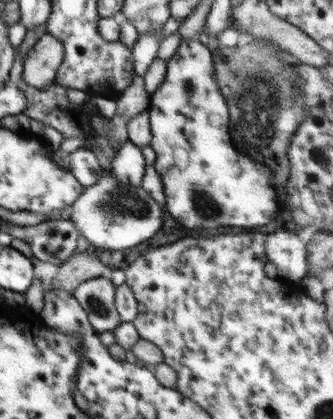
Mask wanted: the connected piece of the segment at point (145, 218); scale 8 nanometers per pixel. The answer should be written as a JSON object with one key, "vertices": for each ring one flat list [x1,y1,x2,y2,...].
{"vertices":[[103,171,100,178,87,186,74,204,70,205,70,219,90,245,112,252,135,247,153,237,161,229,161,208,142,186,124,188,111,171]]}

